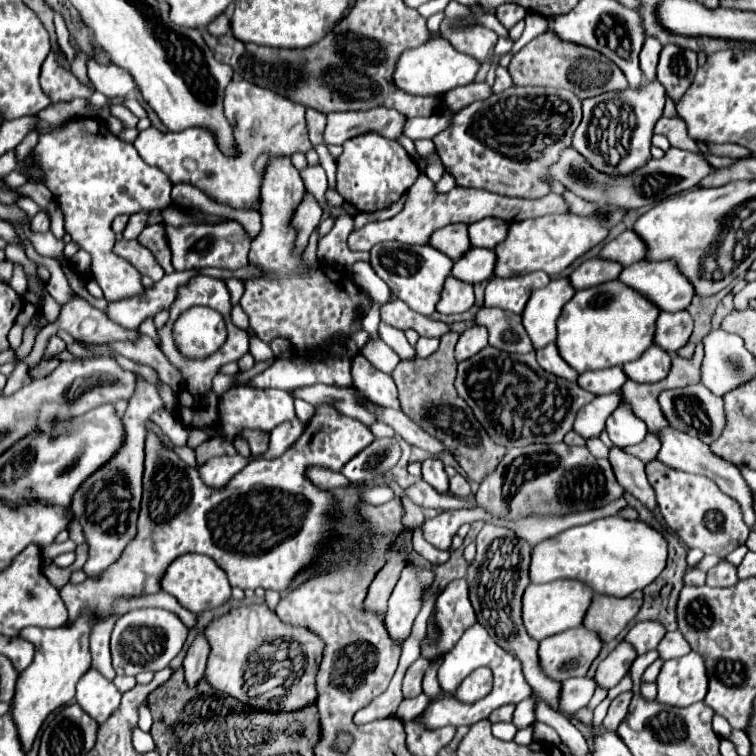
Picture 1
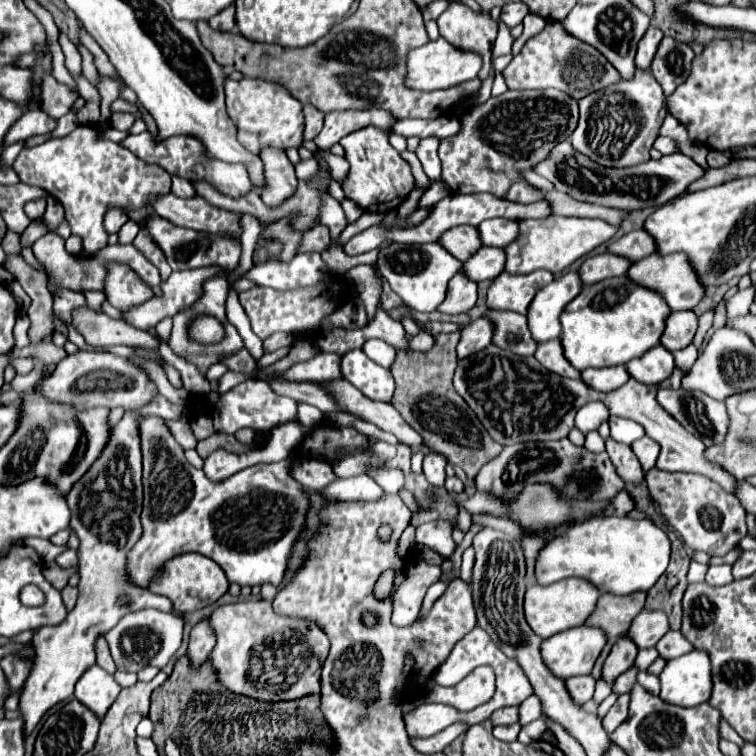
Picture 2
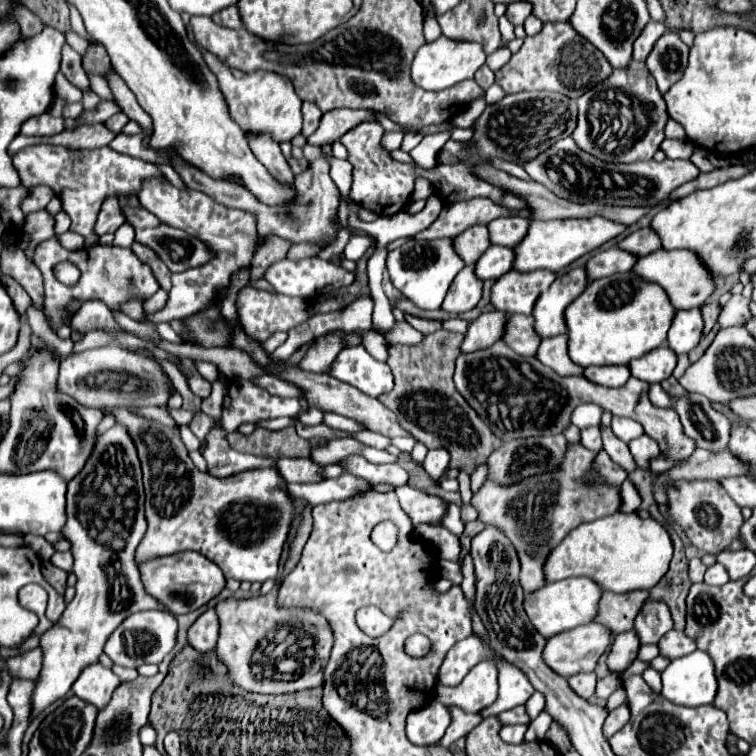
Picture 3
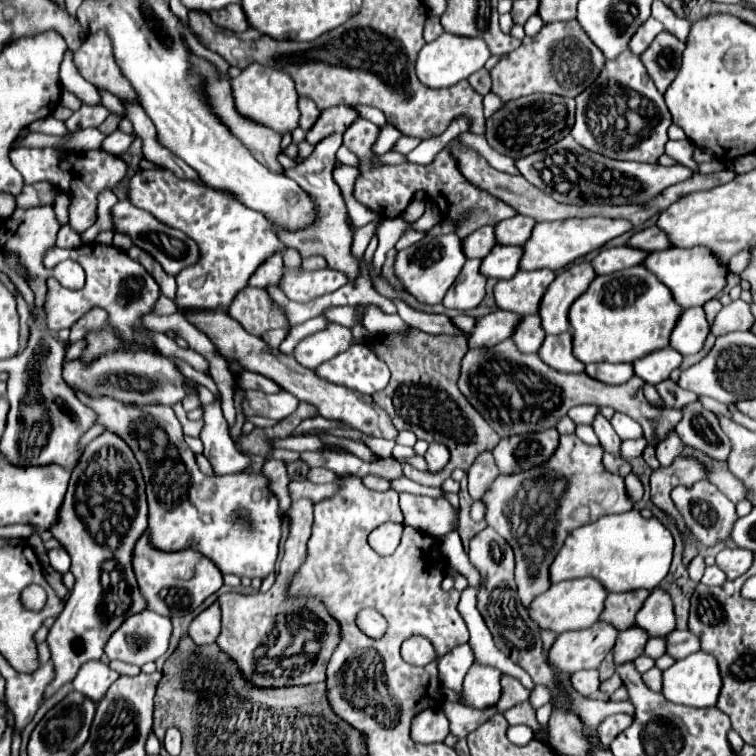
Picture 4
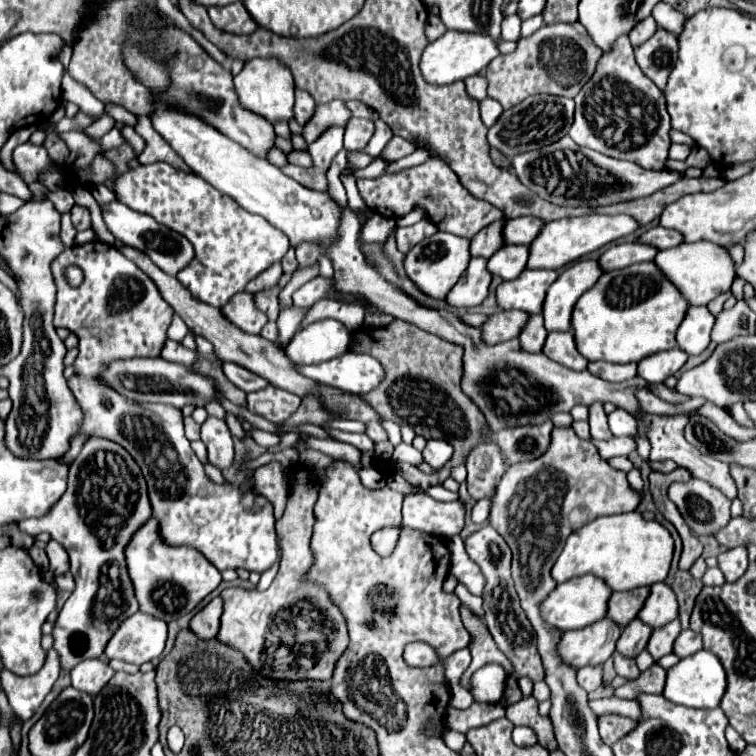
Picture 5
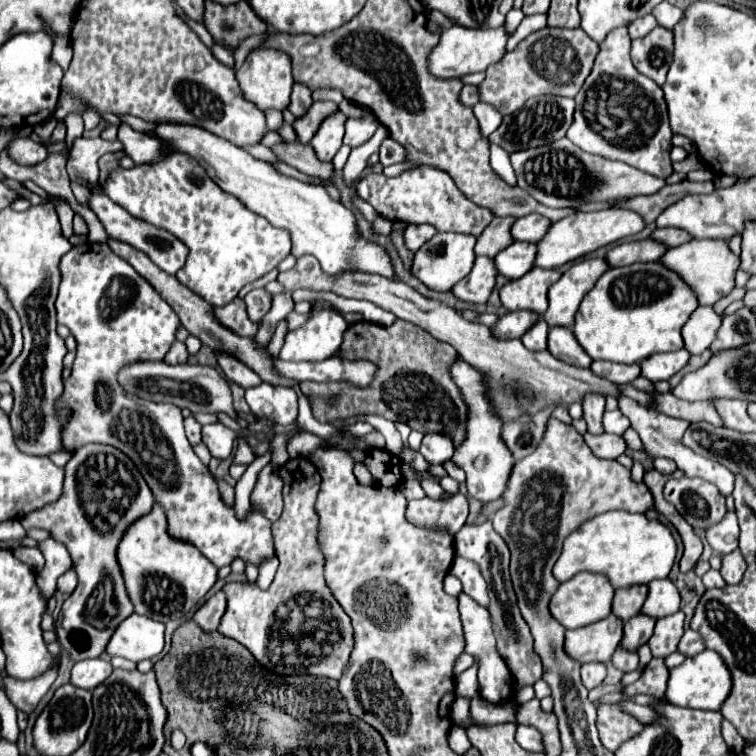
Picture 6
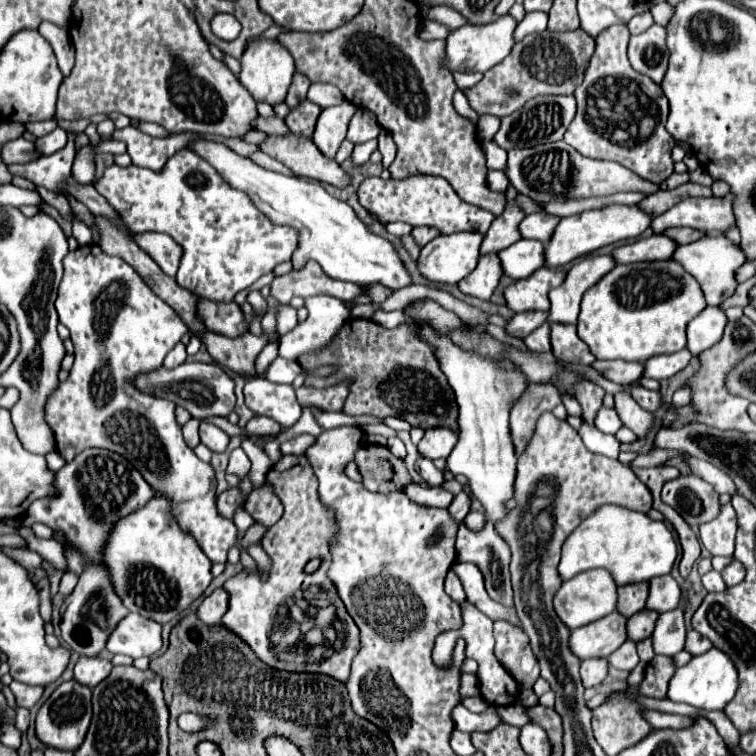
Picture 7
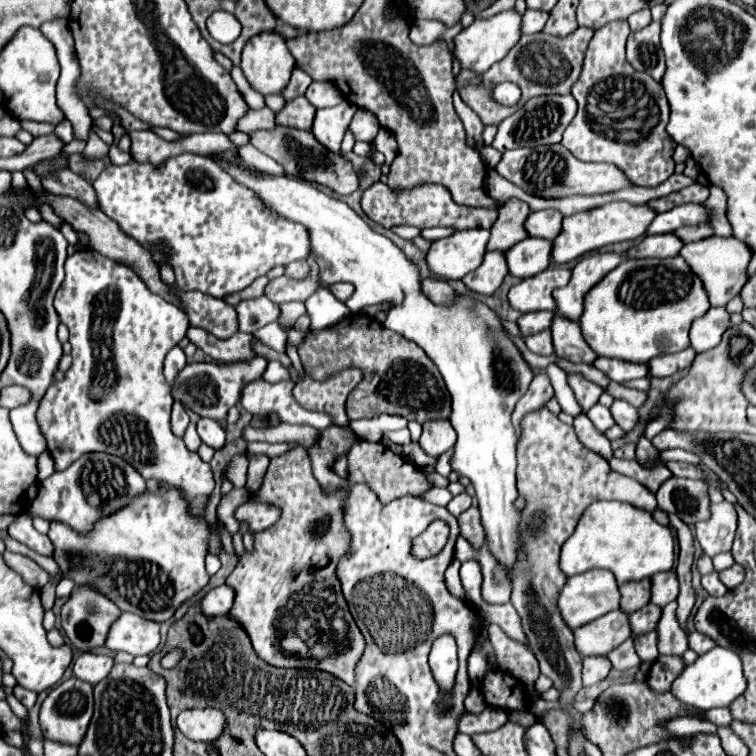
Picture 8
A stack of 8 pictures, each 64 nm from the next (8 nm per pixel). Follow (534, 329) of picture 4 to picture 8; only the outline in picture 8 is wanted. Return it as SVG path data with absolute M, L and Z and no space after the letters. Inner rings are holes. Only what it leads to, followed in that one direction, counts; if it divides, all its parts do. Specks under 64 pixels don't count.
M548 328L542 330L542 332L538 332L538 334L526 336L524 342L526 342L526 346L528 346L532 352L542 354L542 356L550 356L550 354L554 352L554 348L552 348L552 338L550 338L550 330L548 330Z

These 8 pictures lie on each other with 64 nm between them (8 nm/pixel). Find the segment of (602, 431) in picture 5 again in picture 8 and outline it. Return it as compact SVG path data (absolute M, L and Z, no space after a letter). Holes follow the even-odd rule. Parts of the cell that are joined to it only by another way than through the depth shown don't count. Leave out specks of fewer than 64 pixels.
M578 374L568 376L568 384L570 384L570 388L572 388L572 392L574 392L576 400L578 400L578 404L582 406L582 412L588 412L594 404L598 404L600 394L604 392L598 384L588 382L588 380L584 380Z

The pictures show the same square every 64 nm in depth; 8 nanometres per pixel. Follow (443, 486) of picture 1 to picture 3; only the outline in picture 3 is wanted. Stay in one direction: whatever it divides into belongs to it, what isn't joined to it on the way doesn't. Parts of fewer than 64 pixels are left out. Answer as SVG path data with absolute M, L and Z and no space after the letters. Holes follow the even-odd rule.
M444 448L428 450L426 460L422 462L422 468L426 470L426 474L428 474L434 482L438 482L438 480L442 478L444 470L448 468L448 460L450 460L450 456L448 456L448 452L446 452Z

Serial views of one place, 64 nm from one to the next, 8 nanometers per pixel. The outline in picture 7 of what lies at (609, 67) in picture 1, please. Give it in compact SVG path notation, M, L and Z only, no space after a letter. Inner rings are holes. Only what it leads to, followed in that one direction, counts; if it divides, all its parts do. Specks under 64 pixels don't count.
M582 28L572 32L544 30L540 34L530 34L522 42L514 44L510 54L490 68L476 86L464 92L478 114L496 114L504 118L538 94L572 94L584 80L594 48L594 38L590 38ZM508 90L516 90L516 94L510 94Z

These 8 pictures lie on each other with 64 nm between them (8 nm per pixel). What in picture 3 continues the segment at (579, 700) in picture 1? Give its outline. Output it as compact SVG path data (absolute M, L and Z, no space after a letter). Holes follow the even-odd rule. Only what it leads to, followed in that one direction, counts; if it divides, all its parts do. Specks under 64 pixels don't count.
M590 672L590 674L574 674L568 678L568 684L570 688L574 688L574 692L588 700L592 694L594 694L594 686L596 686L596 674Z

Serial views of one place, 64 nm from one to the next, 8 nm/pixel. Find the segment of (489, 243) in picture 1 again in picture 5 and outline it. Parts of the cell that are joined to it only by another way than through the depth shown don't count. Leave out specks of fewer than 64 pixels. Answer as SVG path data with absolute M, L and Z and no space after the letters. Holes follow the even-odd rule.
M534 216L510 218L504 222L502 238L508 244L530 244L530 240L534 240L534 236L538 234L540 226L542 226L542 220Z

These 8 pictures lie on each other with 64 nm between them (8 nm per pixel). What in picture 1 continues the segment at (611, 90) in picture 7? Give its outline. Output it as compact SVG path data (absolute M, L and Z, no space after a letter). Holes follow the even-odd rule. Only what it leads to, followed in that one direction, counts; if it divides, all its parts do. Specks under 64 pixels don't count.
M646 38L644 48L640 52L640 68L650 80L650 84L640 90L626 88L622 92L604 92L602 96L582 100L584 118L578 130L574 132L574 148L600 172L608 176L630 176L638 168L642 168L650 158L650 138L654 122L662 116L664 110L664 88L656 80L658 56L662 46L654 38Z

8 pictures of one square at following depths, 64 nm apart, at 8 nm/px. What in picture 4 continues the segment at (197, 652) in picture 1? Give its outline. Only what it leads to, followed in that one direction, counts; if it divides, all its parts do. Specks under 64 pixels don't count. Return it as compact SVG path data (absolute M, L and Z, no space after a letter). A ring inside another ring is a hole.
M216 602L192 620L188 636L194 640L194 644L206 646L206 644L214 644L218 634L220 634L220 608Z

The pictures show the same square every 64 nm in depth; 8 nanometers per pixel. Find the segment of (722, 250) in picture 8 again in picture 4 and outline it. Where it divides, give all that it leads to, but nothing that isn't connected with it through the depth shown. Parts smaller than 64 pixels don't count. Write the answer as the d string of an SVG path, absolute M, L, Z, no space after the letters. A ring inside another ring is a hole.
M668 248L660 252L652 252L642 262L646 270L650 270L662 284L668 286L672 292L676 304L682 308L692 306L704 306L708 300L712 300L726 284L726 268L718 262L718 258L712 256L712 252L706 252L704 248Z

